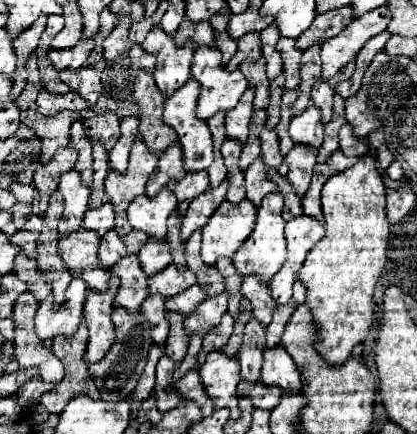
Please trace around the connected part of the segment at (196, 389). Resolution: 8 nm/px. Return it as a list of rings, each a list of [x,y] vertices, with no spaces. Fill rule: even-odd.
[[[192,370],[188,372],[176,386],[174,390],[184,398],[184,400],[194,400],[200,410],[202,416],[212,416],[214,414],[214,406],[210,404],[210,400],[206,400],[206,392],[202,392],[202,384],[198,384],[198,372]]]

